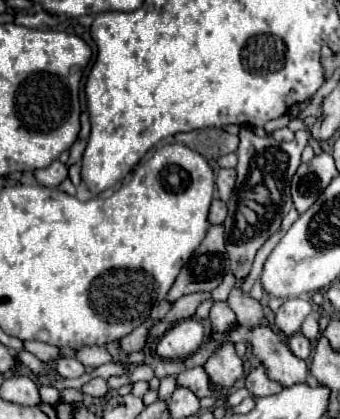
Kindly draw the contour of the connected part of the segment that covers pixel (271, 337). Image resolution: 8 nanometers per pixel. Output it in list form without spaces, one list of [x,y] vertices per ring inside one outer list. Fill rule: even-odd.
[[[262,319],[258,327],[238,327],[226,335],[228,341],[238,343],[246,341],[258,361],[266,367],[266,373],[272,381],[278,381],[282,387],[306,383],[308,367],[302,359],[292,355],[286,343],[280,341],[280,335],[268,327],[268,321]]]

